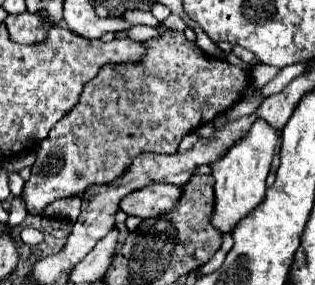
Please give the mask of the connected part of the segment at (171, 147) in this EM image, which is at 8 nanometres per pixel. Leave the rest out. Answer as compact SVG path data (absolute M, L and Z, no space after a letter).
M163 30L161 36L145 40L143 46L147 46L147 54L143 54L139 62L101 66L99 74L83 86L79 102L51 128L51 134L37 146L37 160L31 168L31 178L25 182L21 192L29 214L43 214L51 202L83 194L93 184L113 182L115 178L123 176L133 158L143 152L175 154L185 134L225 114L245 96L247 88L251 86L251 70L257 68L255 64L241 68L227 60L207 56L197 46L197 42L187 40L183 32Z

